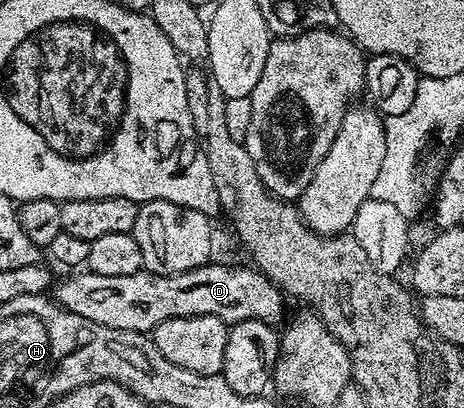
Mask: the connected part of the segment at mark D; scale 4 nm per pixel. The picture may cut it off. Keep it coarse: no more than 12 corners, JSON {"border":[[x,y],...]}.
{"border":[[255,267],[57,280],[102,327],[148,333],[214,315],[275,326],[285,294]]}

